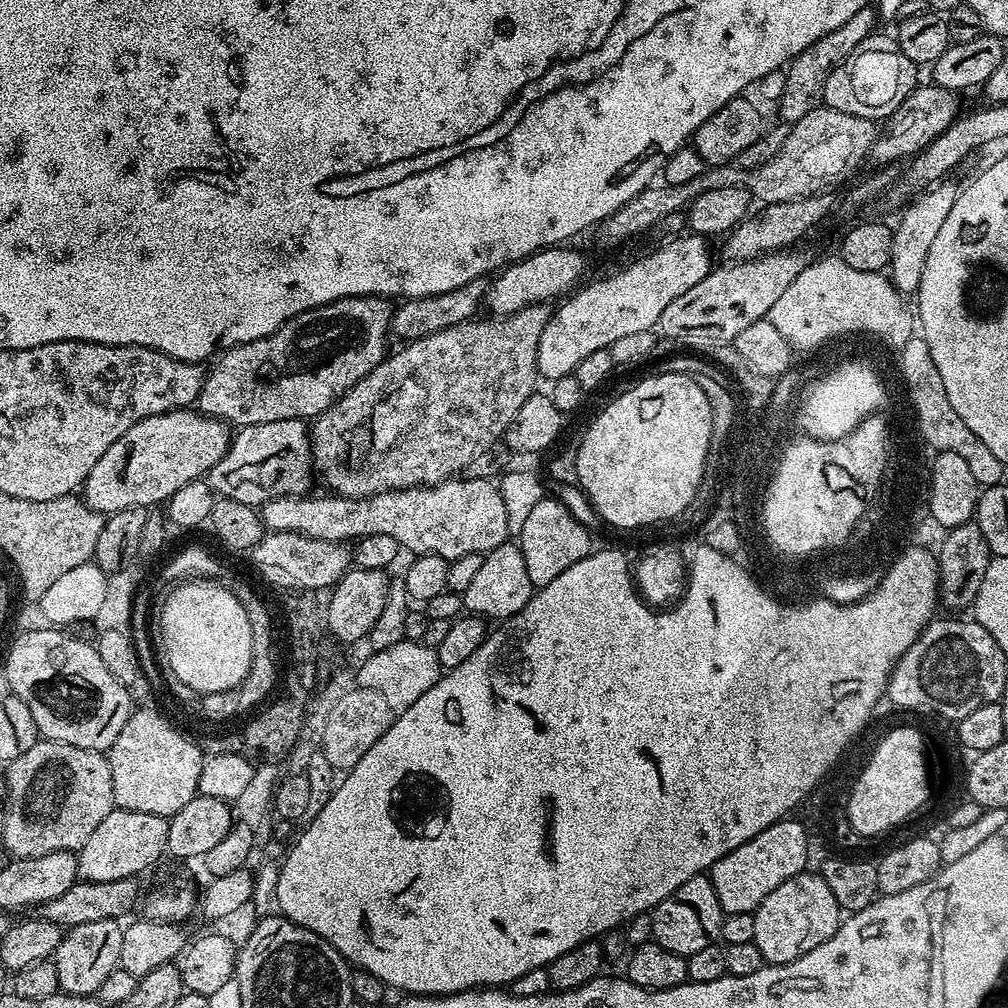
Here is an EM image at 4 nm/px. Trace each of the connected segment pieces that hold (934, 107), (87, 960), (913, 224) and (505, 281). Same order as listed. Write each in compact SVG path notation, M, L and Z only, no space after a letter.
M928 82L926 86L917 86L911 94L903 100L888 117L883 125L882 131L877 135L876 141L872 143L870 153L871 159L877 160L877 165L892 166L897 162L895 160L905 161L930 143L942 130L946 130L956 121L957 116L961 115L960 108L961 97L957 93L937 88L935 84Z
M119 919L82 922L80 926L67 929L54 953L57 989L75 996L95 996L102 982L106 982L107 975L119 965L123 933Z
M940 182L931 190L921 191L903 209L905 212L901 214L900 221L892 228L890 279L892 285L901 294L914 294L918 290L922 282L922 270L926 267L926 254L930 254L930 246L934 242L934 237L942 227L942 222L946 222L946 214L950 214L950 206L954 206L958 195L957 189L952 189L946 183L948 182Z
M572 246L541 248L525 260L517 260L516 263L507 265L495 277L497 280L487 285L486 308L492 311L489 313L493 317L509 316L531 304L555 301L555 296L567 297L585 279L583 254L568 247Z

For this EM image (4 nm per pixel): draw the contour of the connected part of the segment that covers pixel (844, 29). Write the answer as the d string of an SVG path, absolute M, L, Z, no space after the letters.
M869 6L858 10L858 14L854 14L852 18L842 22L842 26L838 26L838 30L834 30L830 34L826 34L822 38L818 38L818 42L814 42L810 46L806 46L806 50L802 50L802 54L798 54L787 65L786 86L782 86L782 94L778 101L780 107L780 116L785 125L791 126L797 120L802 119L806 114L810 114L810 110L821 107L824 99L824 83L830 73L838 67L842 61L847 58L851 52L856 51L858 42L862 42L867 36L873 35L876 24L875 7Z

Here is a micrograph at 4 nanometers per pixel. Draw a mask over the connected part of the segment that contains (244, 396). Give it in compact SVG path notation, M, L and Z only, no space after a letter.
M347 296L341 300L335 300L329 304L311 308L294 318L290 318L281 328L274 330L274 334L270 334L266 338L258 338L254 342L246 342L233 348L223 349L215 357L214 363L211 365L213 368L209 367L207 369L198 401L199 411L203 412L206 416L212 416L215 420L223 420L229 426L261 424L262 422L282 422L283 420L307 421L309 418L320 416L333 402L339 400L341 396L345 396L355 384L362 382L362 378L366 378L366 374L370 374L370 370L374 370L374 366L381 364L384 361L384 357L389 355L390 347L388 348L388 340L390 341L390 333L392 331L393 311L393 301L383 296Z

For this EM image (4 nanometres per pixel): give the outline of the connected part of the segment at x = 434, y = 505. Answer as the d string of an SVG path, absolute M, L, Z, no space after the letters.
M453 478L443 480L441 484L426 484L418 488L403 488L397 492L383 492L382 494L374 494L373 496L363 496L357 500L352 500L348 496L338 496L335 494L324 494L328 496L312 496L313 494L305 494L301 496L276 497L272 501L263 504L262 519L265 529L268 532L297 532L303 536L309 536L315 540L334 540L337 542L348 542L348 539L369 536L370 534L390 534L390 538L394 538L399 542L401 549L412 551L412 554L423 554L425 552L433 552L442 558L446 558L449 562L462 558L462 554L483 554L494 550L498 546L502 546L510 536L508 530L508 518L506 514L506 502L502 498L499 487L491 479L467 480L463 478Z

